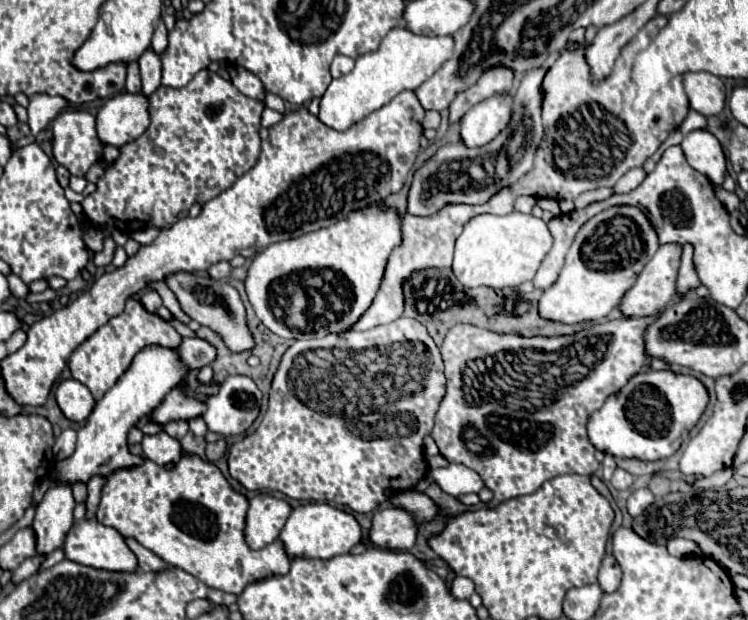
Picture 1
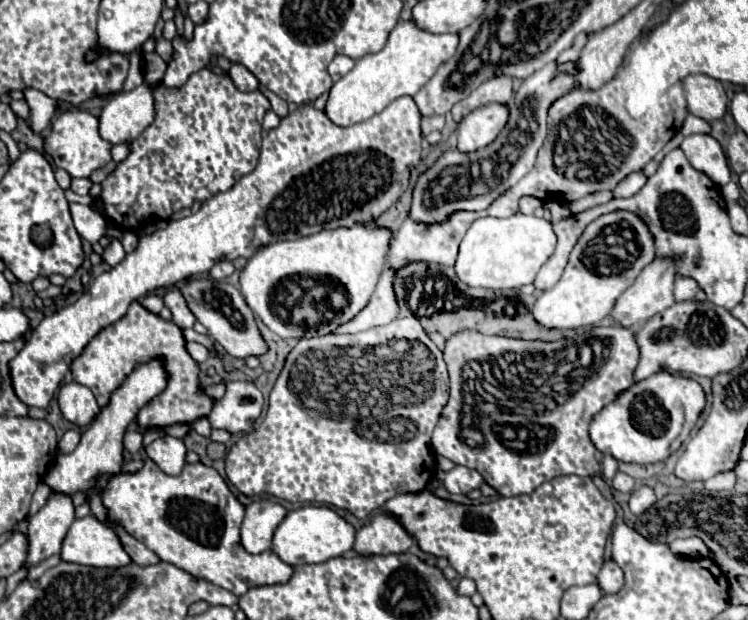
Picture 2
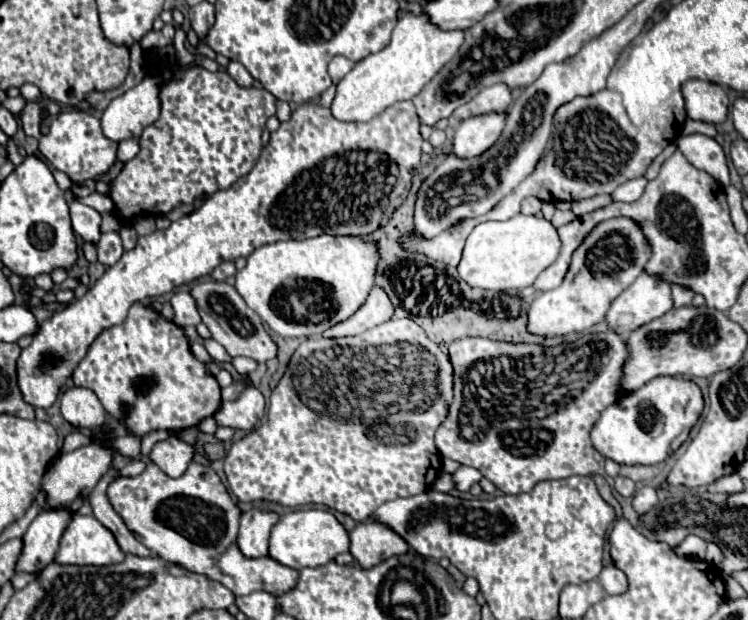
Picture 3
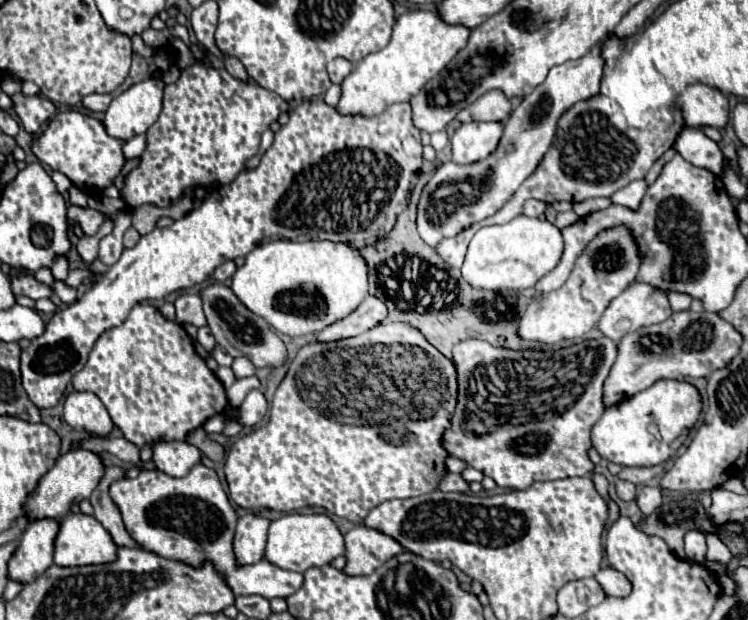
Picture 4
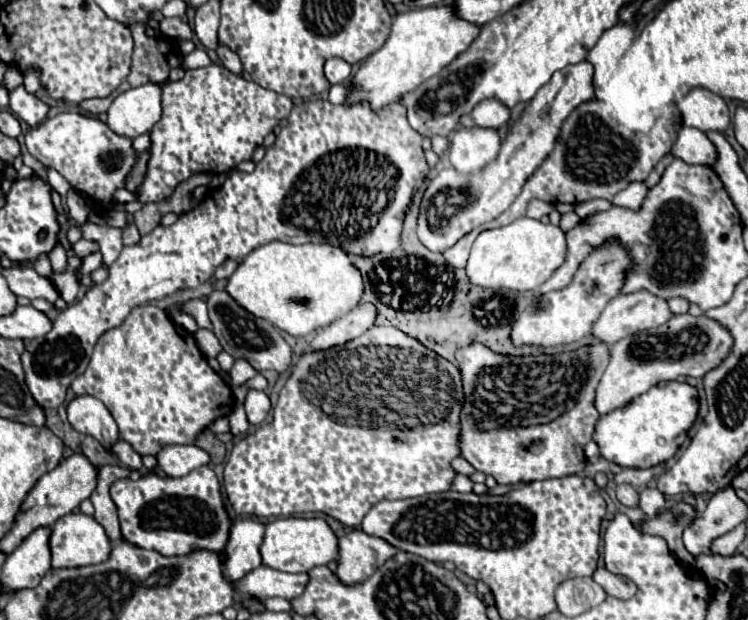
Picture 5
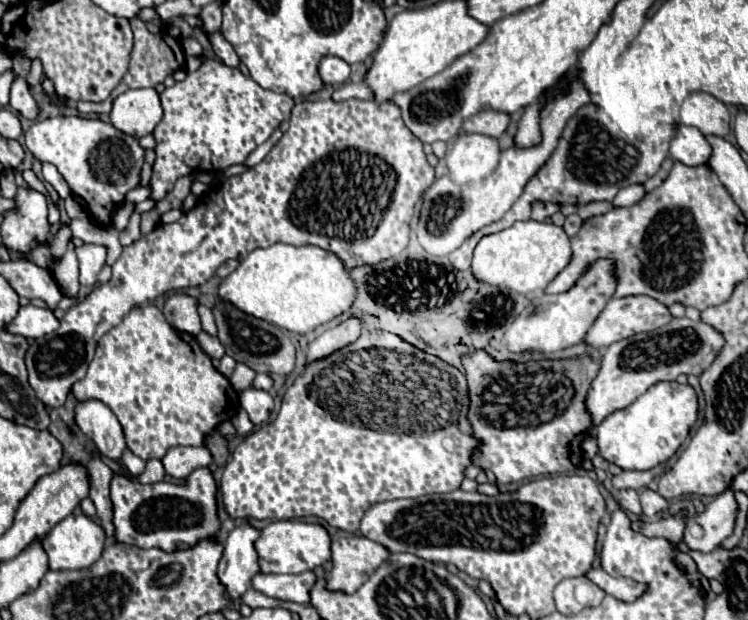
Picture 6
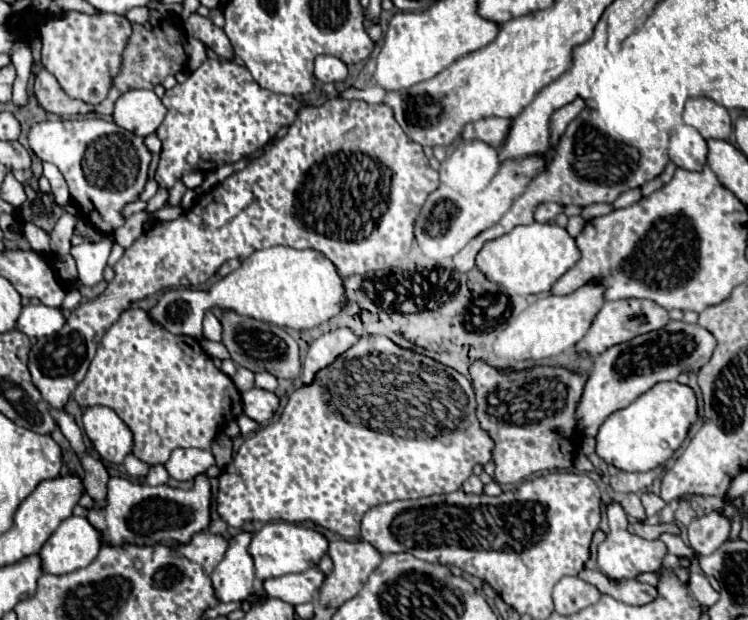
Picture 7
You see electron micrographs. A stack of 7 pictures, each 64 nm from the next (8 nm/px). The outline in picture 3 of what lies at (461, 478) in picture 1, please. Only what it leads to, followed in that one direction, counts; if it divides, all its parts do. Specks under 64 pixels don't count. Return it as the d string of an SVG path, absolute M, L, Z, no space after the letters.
M460 466L454 474L452 474L452 482L454 482L454 490L460 490L460 492L468 492L472 488L472 484L480 482L482 474L476 470L476 468L470 468L470 466Z

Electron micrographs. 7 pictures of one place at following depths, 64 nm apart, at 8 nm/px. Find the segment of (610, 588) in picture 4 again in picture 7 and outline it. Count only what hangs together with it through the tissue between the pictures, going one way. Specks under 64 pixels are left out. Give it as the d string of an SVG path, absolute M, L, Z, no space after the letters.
M582 570L578 574L582 580L594 584L602 594L608 594L624 604L648 604L656 598L656 588L638 580L612 580L598 570Z

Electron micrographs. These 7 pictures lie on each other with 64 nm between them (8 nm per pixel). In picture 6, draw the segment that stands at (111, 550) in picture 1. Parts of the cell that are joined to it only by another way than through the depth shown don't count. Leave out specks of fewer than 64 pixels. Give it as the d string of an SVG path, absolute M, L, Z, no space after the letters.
M84 514L66 516L44 538L44 550L46 550L48 560L50 560L50 570L82 570L82 568L88 568L102 556L104 544L106 544L106 534L102 530L102 526Z

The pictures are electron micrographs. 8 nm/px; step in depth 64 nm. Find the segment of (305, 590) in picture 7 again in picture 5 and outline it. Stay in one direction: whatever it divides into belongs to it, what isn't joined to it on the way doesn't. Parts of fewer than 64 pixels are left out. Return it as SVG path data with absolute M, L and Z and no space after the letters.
M262 564L260 568L248 572L248 576L240 580L240 584L232 584L232 588L238 594L256 596L260 600L272 596L292 600L304 592L306 584L308 584L308 574L288 574Z

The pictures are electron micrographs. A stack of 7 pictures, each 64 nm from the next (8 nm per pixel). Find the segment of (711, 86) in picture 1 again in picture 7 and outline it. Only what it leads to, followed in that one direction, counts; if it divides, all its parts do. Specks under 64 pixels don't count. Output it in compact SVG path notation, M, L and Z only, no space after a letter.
M704 96L688 100L682 118L688 126L694 126L706 140L708 138L726 140L732 132L732 120L728 110Z

